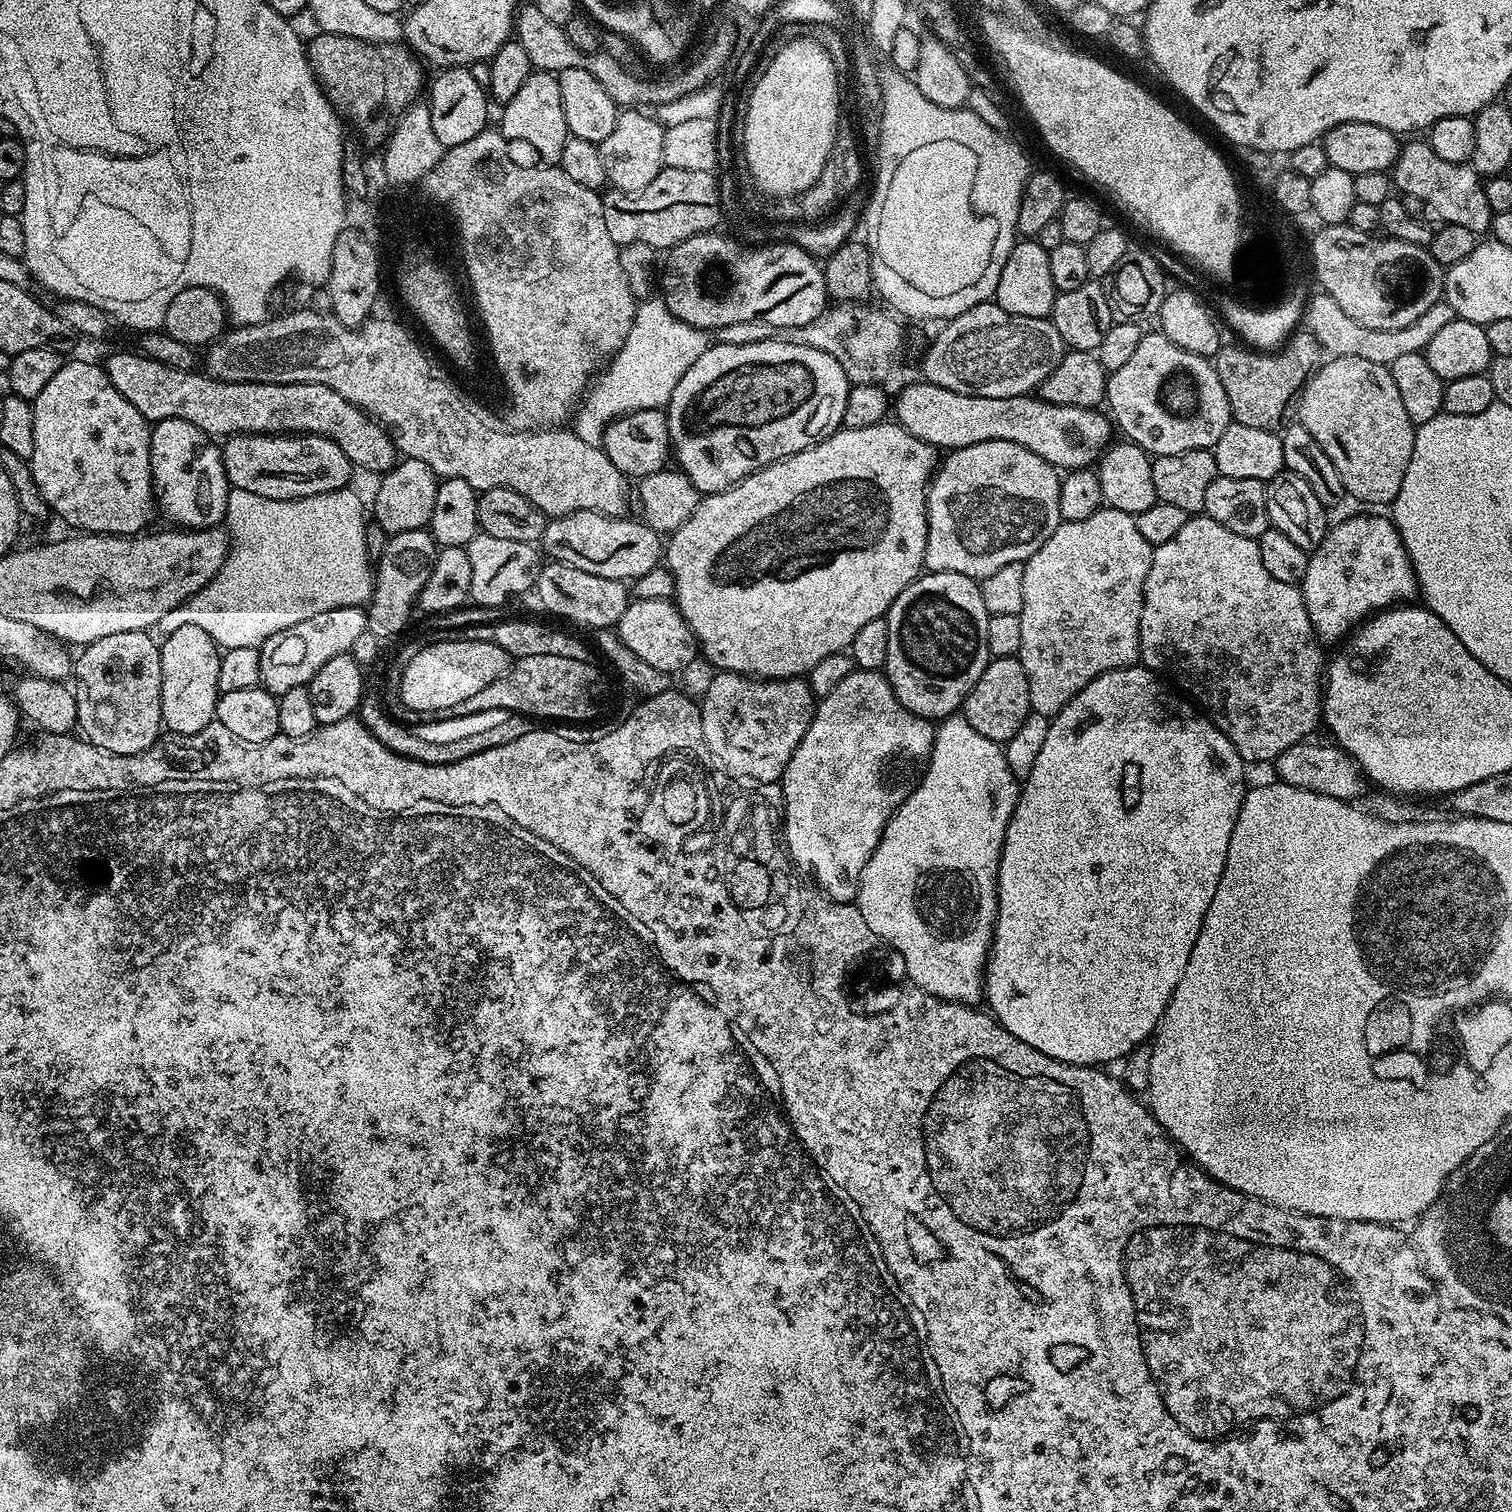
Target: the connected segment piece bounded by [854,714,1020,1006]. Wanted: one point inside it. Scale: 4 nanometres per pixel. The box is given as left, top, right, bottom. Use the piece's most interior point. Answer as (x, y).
(934, 905)

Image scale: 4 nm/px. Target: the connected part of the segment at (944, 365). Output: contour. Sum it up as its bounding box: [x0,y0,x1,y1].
[923,302,1066,398]

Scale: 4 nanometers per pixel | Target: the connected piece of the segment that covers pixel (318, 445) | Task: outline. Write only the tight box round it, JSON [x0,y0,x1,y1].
[222,434,354,500]

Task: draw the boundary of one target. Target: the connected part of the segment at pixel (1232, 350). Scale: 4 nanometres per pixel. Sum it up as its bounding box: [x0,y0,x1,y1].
[1214,330,1325,432]

